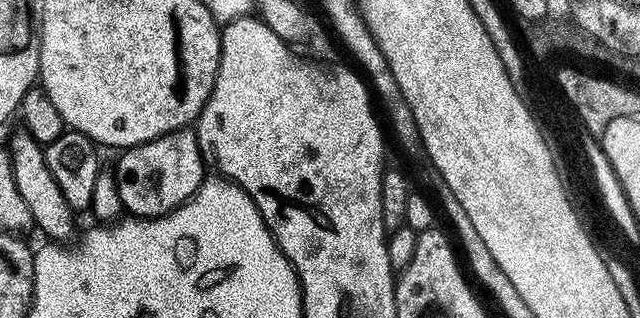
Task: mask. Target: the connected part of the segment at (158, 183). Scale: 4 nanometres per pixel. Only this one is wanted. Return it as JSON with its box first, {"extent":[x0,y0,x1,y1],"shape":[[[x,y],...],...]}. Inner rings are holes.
{"extent":[112,127,204,218],"shape":[[[189,127],[178,128],[175,132],[164,134],[160,138],[148,141],[147,144],[139,144],[136,148],[127,148],[119,156],[122,157],[118,160],[118,169],[114,168],[112,173],[123,209],[134,218],[165,216],[166,213],[174,211],[193,197],[204,179],[204,173],[202,173],[204,149],[198,144],[197,131]]]}

